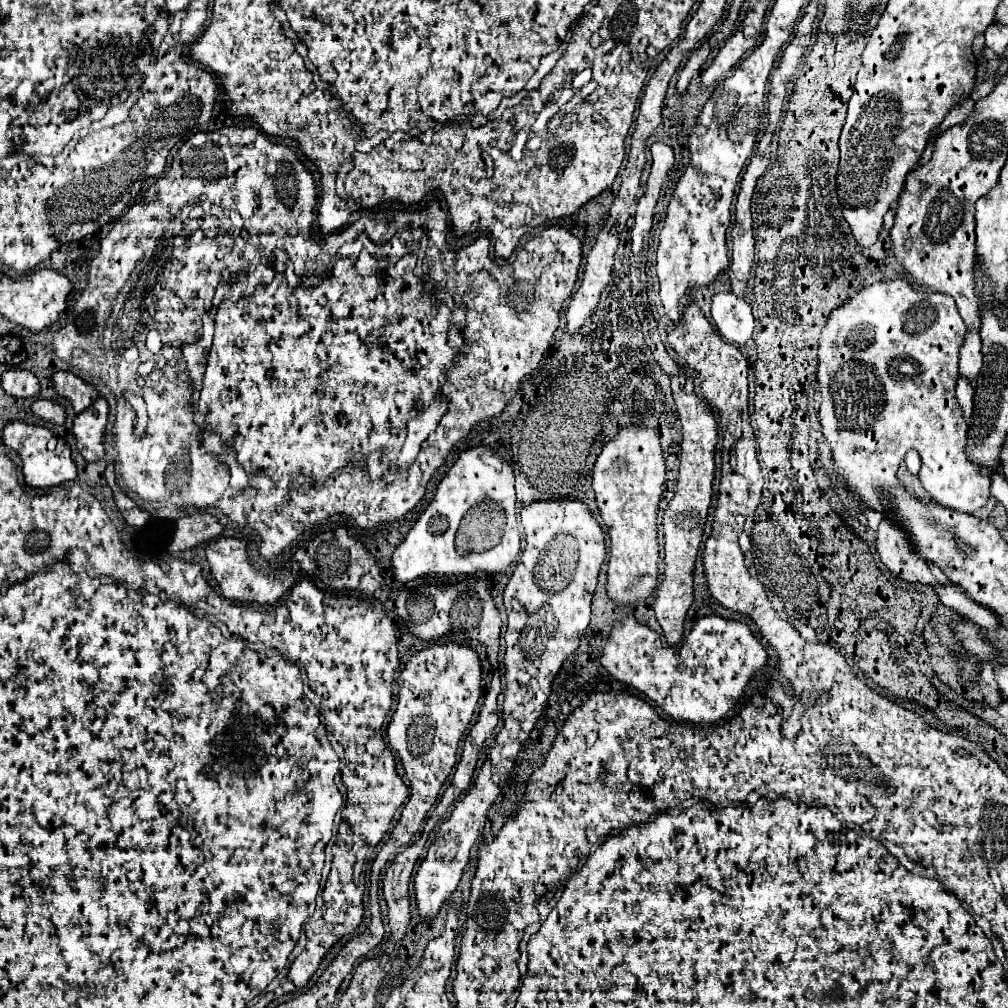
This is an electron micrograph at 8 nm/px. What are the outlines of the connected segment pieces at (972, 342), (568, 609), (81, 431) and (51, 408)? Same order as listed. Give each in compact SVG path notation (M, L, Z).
M968 332L960 348L960 374L970 380L976 380L976 374L982 368L982 338L978 332Z
M534 500L520 512L524 526L526 548L522 550L520 562L506 584L504 606L508 612L506 626L506 696L504 696L504 724L522 724L520 744L524 744L542 714L544 702L552 690L552 680L558 674L562 662L578 648L580 636L590 624L590 602L596 590L602 562L606 560L604 530L580 500Z
M98 398L88 410L80 412L74 418L74 434L78 442L80 454L88 462L96 462L104 456L104 434L108 424L108 402L106 398Z
M44 398L36 400L36 402L32 404L32 412L34 412L38 418L42 418L44 422L54 424L54 426L62 426L64 420L66 420L64 406L58 404L58 402L54 402L54 400L44 400Z

